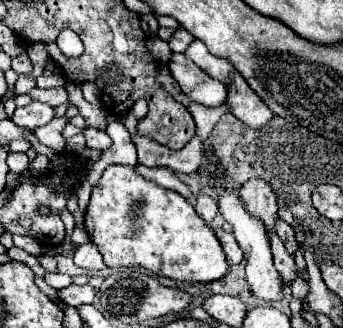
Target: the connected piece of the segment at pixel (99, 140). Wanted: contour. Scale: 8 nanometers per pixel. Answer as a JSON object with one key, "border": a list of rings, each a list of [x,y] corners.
{"border":[[[85,129],[83,131],[85,139],[87,139],[87,147],[91,149],[101,149],[105,151],[109,145],[111,145],[111,137],[105,133],[105,131],[99,131],[99,129]]]}

